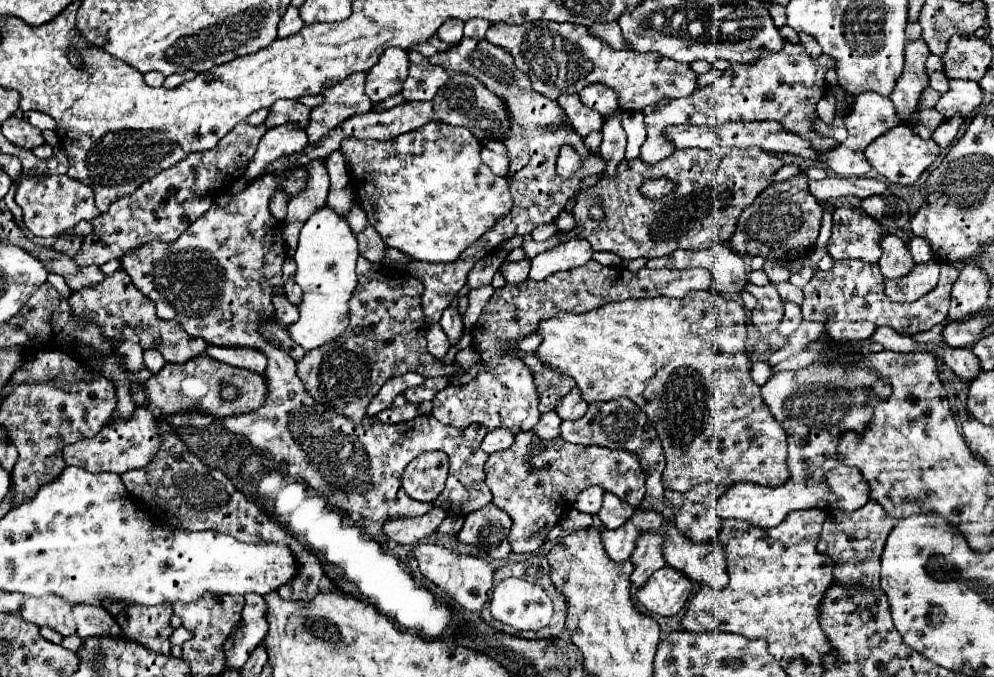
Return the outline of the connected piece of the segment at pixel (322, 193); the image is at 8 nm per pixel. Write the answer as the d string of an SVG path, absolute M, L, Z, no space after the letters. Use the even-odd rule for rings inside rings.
M314 160L308 164L308 186L302 194L298 194L296 198L290 200L288 204L288 216L284 220L286 226L290 228L282 228L282 236L284 242L288 244L290 250L286 250L286 256L292 258L296 252L296 244L298 244L298 232L302 228L302 224L326 204L328 198L328 188L330 188L330 178L324 166L324 160Z

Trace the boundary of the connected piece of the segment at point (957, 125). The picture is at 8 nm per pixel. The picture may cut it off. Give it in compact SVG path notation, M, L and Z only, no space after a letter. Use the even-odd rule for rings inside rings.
M954 116L954 118L946 120L940 128L936 128L936 132L932 134L932 140L940 146L940 150L946 150L954 142L954 138L956 138L958 130L962 128L962 124L964 124L964 120L960 116Z

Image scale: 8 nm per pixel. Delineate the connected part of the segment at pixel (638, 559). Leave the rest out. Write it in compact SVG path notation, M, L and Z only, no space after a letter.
M642 534L636 546L636 552L632 554L632 564L634 564L634 572L630 576L630 582L636 588L642 588L648 578L666 566L662 552L660 552L660 544L664 542L664 538L660 534Z

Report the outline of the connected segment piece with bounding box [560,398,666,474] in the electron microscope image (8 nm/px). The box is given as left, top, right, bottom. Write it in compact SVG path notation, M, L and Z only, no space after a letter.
M618 398L612 402L592 402L586 416L580 420L572 420L572 422L562 422L560 428L560 436L566 442L574 442L574 444L598 444L598 446L606 446L606 448L614 448L614 450L628 450L628 452L636 452L640 456L640 464L642 470L646 474L662 474L666 460L664 460L664 452L660 448L660 438L656 428L652 426L652 422L646 418L646 414L628 398Z

